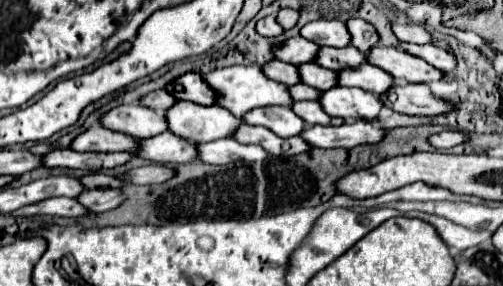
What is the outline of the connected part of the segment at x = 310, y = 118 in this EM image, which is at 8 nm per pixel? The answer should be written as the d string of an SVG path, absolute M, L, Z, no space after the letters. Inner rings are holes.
M298 101L296 105L292 105L292 109L294 109L294 113L298 113L298 117L302 117L306 121L308 127L312 127L312 125L342 125L344 123L344 119L328 115L318 101Z

